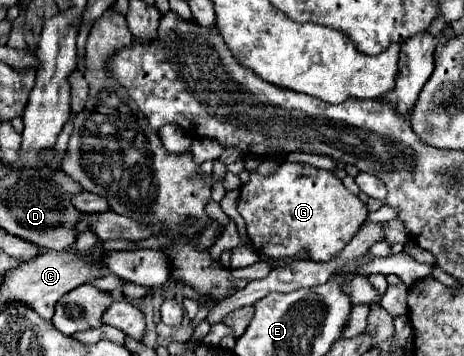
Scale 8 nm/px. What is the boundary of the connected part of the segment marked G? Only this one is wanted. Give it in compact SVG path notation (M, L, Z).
M283 162L271 176L251 172L251 180L241 186L237 210L247 224L253 246L261 254L269 258L295 258L301 252L309 252L311 260L317 262L339 254L367 220L365 204L347 192L333 172L299 162Z

